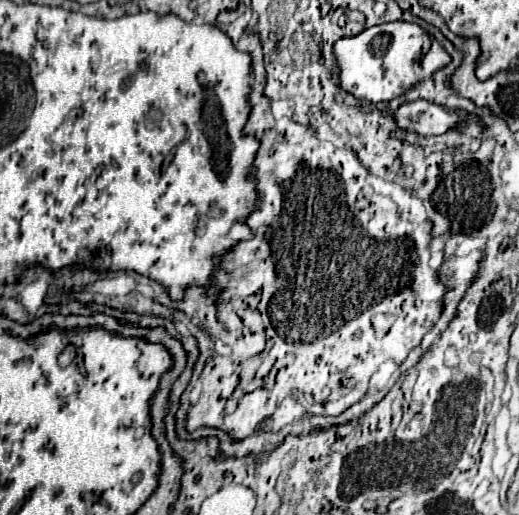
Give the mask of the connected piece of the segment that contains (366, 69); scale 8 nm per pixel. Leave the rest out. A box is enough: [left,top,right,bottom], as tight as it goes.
[332,20,450,102]

